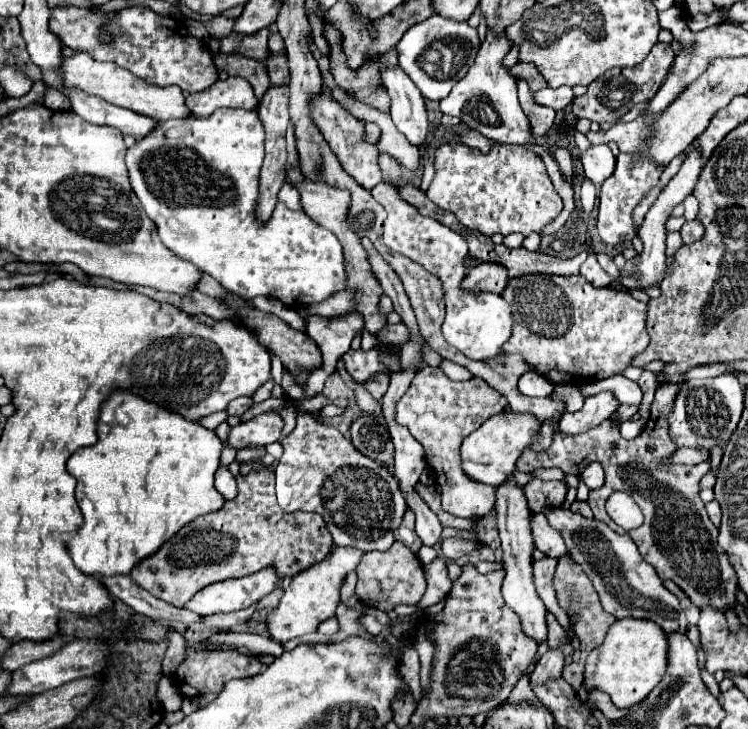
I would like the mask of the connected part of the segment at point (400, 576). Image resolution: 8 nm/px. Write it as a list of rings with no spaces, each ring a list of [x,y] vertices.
[[[398,541],[388,551],[366,553],[356,573],[358,573],[358,583],[356,583],[358,599],[386,613],[398,605],[416,605],[426,591],[426,579],[418,557],[404,543]]]

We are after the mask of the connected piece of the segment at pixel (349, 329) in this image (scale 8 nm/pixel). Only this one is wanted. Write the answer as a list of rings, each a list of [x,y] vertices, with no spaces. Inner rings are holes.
[[[350,311],[340,317],[320,317],[320,315],[306,315],[306,333],[322,351],[324,365],[316,369],[308,377],[308,385],[304,389],[306,397],[312,397],[322,391],[324,381],[328,375],[336,371],[336,361],[350,349],[352,339],[364,331],[364,317],[358,311]]]

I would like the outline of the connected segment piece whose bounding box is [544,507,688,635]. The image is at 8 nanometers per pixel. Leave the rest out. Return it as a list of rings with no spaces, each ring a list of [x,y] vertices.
[[[564,507],[544,509],[544,515],[546,515],[550,527],[554,527],[562,535],[572,559],[578,565],[582,565],[584,573],[594,583],[594,589],[600,597],[604,611],[612,613],[616,619],[622,619],[622,617],[650,619],[650,621],[662,625],[662,629],[666,633],[686,635],[688,621],[684,617],[678,597],[672,595],[662,585],[662,579],[656,575],[654,567],[648,565],[640,557],[636,543],[630,541],[628,535],[618,535],[606,523],[602,523],[594,517],[588,519],[580,513],[574,513]]]

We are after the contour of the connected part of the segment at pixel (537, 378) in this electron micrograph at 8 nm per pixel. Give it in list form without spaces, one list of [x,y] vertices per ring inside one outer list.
[[[526,371],[524,375],[520,375],[518,379],[518,389],[524,395],[532,395],[532,397],[550,397],[554,391],[554,385],[544,379],[538,371]]]

